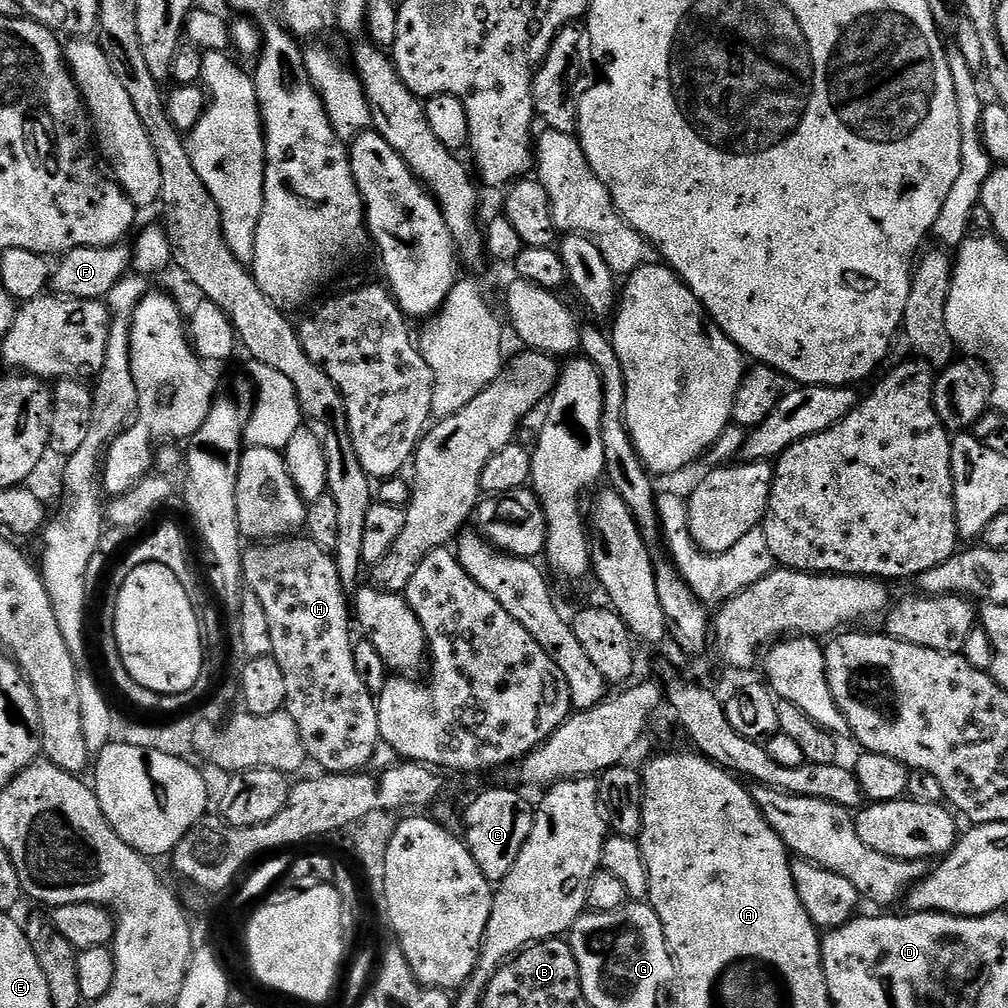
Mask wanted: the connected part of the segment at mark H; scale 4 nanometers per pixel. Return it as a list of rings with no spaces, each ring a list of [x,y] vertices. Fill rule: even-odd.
[[[281,538],[249,543],[243,554],[243,583],[258,598],[258,602],[262,602],[262,610],[266,610],[272,656],[286,681],[284,706],[298,725],[298,734],[302,734],[302,746],[308,751],[308,760],[328,774],[356,774],[367,769],[364,767],[373,763],[375,750],[382,743],[377,697],[366,690],[366,682],[362,682],[354,666],[354,620],[350,615],[350,598],[338,578],[333,553],[322,550],[322,546],[307,538]]]

